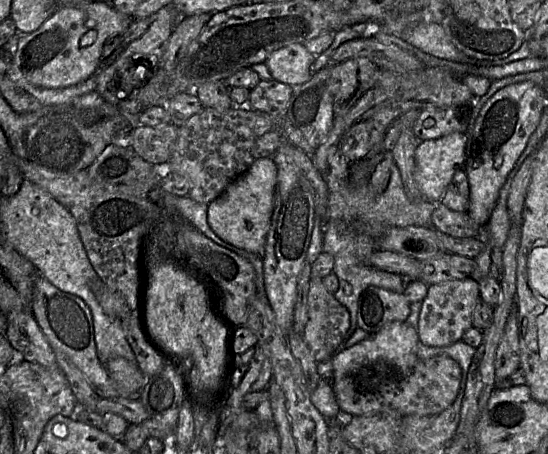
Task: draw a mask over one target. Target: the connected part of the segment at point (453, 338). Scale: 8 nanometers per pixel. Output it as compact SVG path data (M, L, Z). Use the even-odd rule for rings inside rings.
M471 277L429 285L417 324L419 340L424 345L439 347L460 341L465 331L472 327L472 313L479 297L479 283Z

